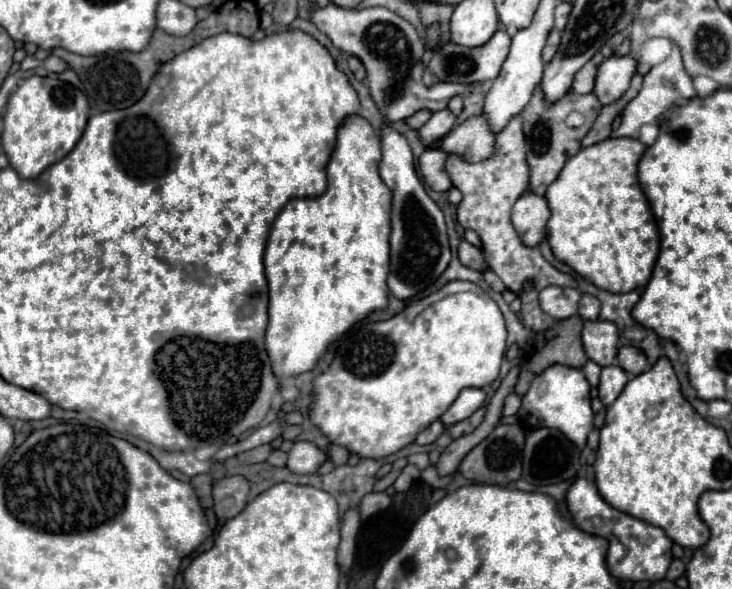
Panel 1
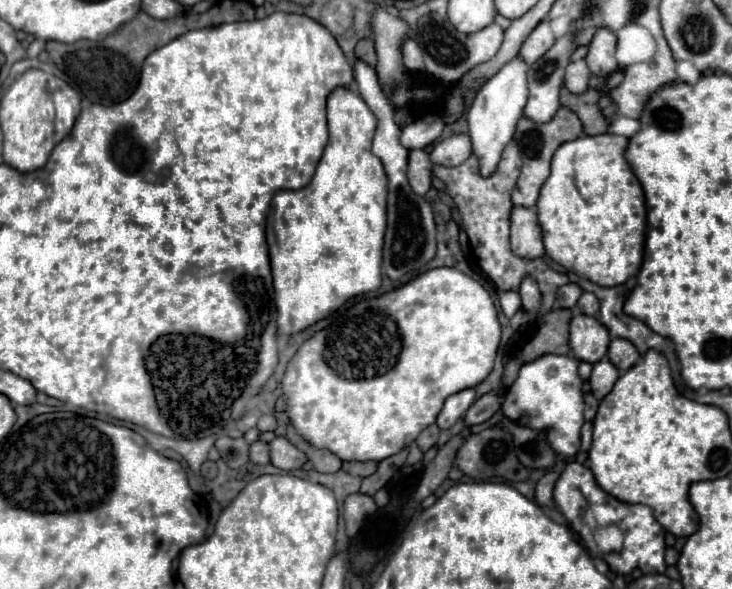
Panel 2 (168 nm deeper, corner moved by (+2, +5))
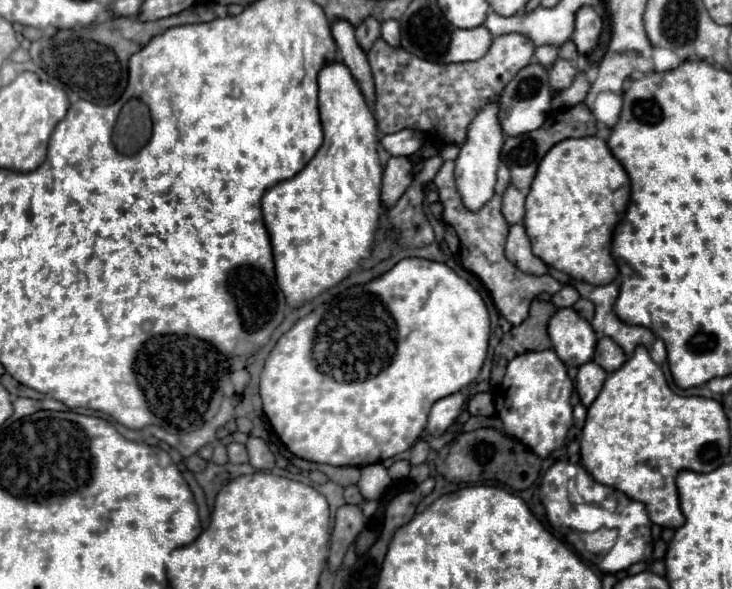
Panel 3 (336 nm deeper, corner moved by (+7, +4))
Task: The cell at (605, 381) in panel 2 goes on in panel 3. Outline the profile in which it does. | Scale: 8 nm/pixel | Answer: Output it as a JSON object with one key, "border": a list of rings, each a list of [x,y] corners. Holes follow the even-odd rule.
{"border":[[[584,363],[584,367],[578,369],[578,377],[576,377],[578,393],[580,393],[580,399],[582,399],[582,403],[586,407],[600,393],[606,377],[608,377],[608,373],[600,365],[596,365],[596,363]]]}

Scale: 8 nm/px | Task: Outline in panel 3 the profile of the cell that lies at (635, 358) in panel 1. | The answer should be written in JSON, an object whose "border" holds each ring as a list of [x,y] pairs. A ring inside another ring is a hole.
{"border":[[[602,337],[598,341],[594,363],[600,365],[600,367],[604,367],[606,373],[616,371],[618,367],[622,367],[624,361],[626,361],[626,355],[624,355],[624,351],[620,349],[618,343],[614,343],[610,337]]]}

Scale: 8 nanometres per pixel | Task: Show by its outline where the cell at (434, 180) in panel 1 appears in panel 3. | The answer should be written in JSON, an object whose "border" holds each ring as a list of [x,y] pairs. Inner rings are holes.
{"border":[[[390,157],[382,179],[382,201],[386,207],[396,205],[412,183],[412,163],[406,157]]]}

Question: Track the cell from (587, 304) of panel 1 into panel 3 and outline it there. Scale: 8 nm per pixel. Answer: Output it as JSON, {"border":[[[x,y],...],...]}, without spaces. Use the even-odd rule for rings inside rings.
{"border":[[[578,299],[576,303],[574,303],[574,311],[578,311],[580,315],[584,315],[584,319],[592,319],[592,315],[594,315],[594,305],[592,305],[592,301],[588,301],[588,299]]]}

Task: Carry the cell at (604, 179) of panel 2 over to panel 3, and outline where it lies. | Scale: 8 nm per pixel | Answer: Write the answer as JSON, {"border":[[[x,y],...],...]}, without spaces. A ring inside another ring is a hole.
{"border":[[[600,137],[564,139],[556,143],[540,161],[536,179],[525,201],[523,225],[532,241],[532,251],[546,265],[568,273],[574,279],[590,285],[608,285],[616,279],[618,267],[612,259],[612,237],[618,223],[624,219],[630,203],[630,179],[624,167],[614,159],[608,145]]]}

